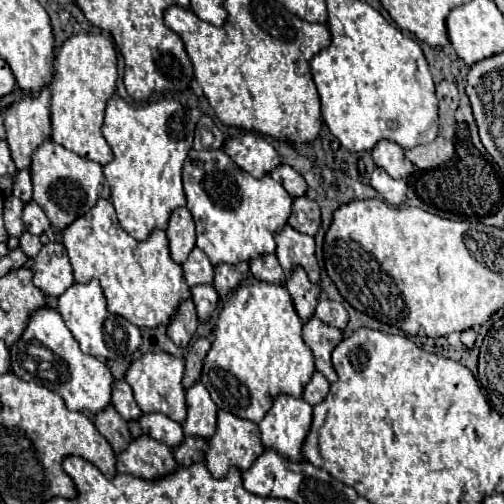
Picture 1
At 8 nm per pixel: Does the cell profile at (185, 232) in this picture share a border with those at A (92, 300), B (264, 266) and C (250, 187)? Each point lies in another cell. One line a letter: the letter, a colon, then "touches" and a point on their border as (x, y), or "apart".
A: apart
B: apart
C: touches (194, 224)

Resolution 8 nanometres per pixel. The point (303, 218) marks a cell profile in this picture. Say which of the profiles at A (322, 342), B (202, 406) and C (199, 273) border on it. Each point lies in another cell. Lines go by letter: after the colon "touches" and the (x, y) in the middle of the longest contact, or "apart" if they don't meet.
A: apart
B: apart
C: apart

